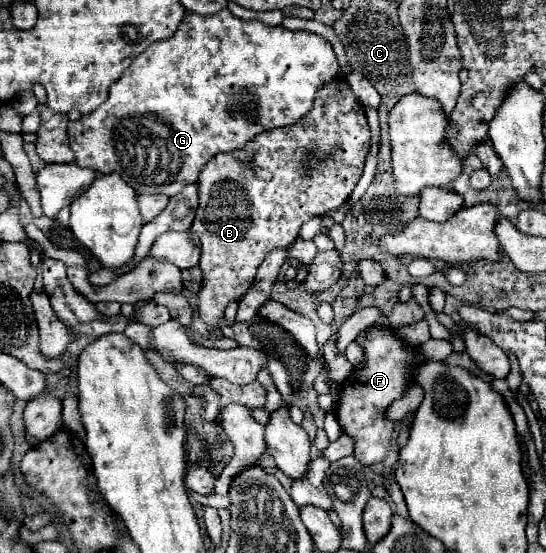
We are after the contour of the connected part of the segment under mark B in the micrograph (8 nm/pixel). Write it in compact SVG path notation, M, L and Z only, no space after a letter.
M335 78L335 82L325 84L315 94L315 104L299 124L291 128L275 128L262 132L235 152L223 152L213 156L199 174L199 208L191 232L201 240L201 262L203 286L199 290L199 314L209 324L209 334L217 338L221 334L217 322L229 302L239 300L247 288L253 284L255 272L265 256L275 250L287 250L299 236L301 226L331 210L341 206L357 186L365 158L371 148L371 130L365 118L365 110L355 98L351 86L345 78Z

